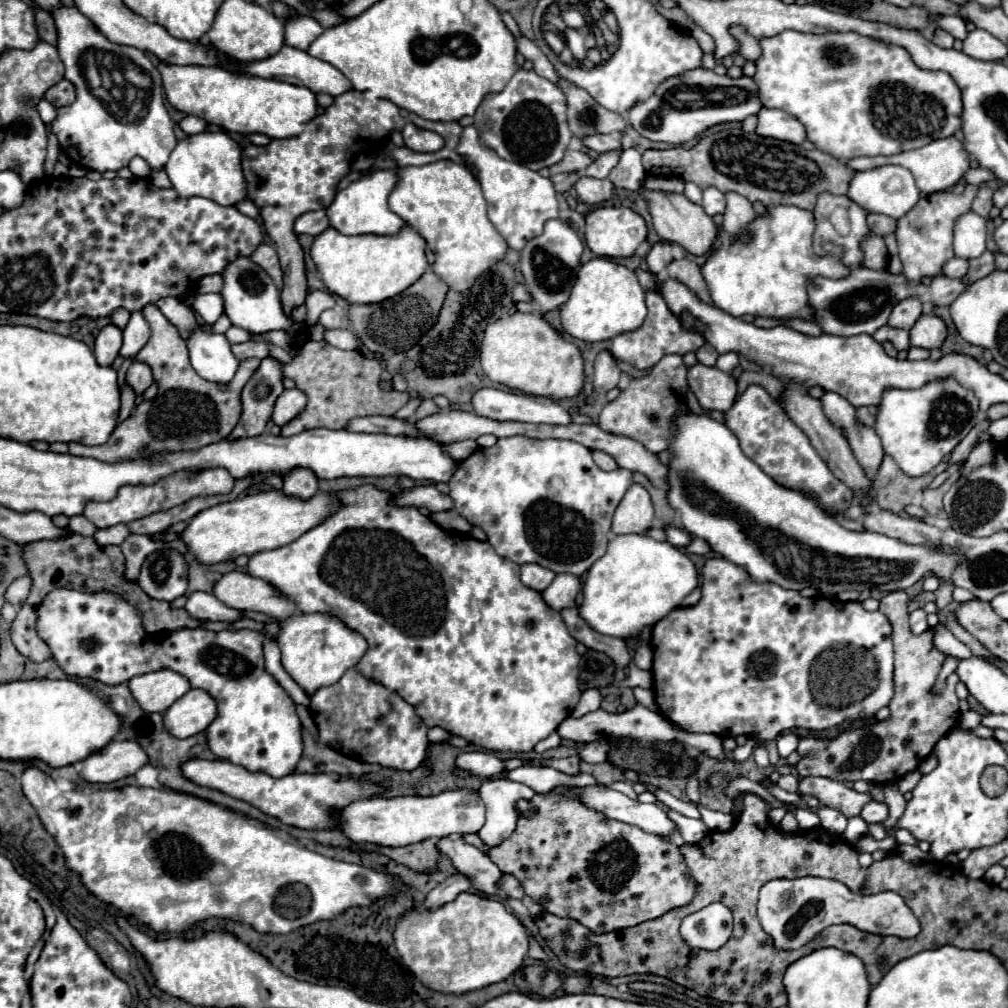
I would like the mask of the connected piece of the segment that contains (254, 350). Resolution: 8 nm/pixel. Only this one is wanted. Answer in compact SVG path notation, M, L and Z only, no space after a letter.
M243 342L243 344L231 344L231 352L233 356L243 362L247 358L267 358L269 350L267 350L267 344L265 342Z

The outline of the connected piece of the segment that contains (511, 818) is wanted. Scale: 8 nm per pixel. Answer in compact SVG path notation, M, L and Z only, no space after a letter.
M489 778L481 784L479 796L487 808L487 822L477 832L487 846L501 844L515 830L519 820L519 812L515 812L515 804L519 800L531 800L535 792L519 782L511 782L507 778Z

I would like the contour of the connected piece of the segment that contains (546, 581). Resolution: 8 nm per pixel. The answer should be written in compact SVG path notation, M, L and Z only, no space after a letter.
M523 564L521 566L521 582L537 592L543 592L551 582L555 574L547 568L541 568L539 564Z

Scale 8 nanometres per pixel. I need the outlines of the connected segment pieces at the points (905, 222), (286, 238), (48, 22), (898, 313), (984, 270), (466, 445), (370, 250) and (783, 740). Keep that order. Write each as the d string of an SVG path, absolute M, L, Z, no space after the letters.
M967 184L965 192L959 196L953 192L927 194L911 212L897 220L895 236L899 244L899 258L903 262L903 276L907 276L907 280L911 280L913 284L921 284L923 278L943 276L943 264L953 258L953 222L957 216L971 208L977 190L979 186Z
M347 90L335 98L325 114L311 120L309 130L305 130L303 134L283 140L271 140L271 144L267 146L249 144L243 148L247 196L261 210L263 226L269 238L275 242L281 270L285 274L281 302L287 316L293 312L293 308L305 304L307 294L303 250L293 230L295 220L309 210L321 210L333 202L335 186L351 170L351 158L361 150L361 146L374 146L374 152L377 152L384 147L379 147L379 140L387 138L391 130L401 130L403 126L405 120L401 118L399 108L389 100L375 98L369 92Z
M37 10L35 12L35 24L37 24L41 40L55 46L57 44L57 28L55 28L53 16L49 12L45 12L45 10Z
M911 296L907 300L901 300L893 310L891 316L887 320L887 326L891 328L903 328L903 330L911 330L915 326L915 322L919 320L919 316L923 314L923 302L917 296Z
M983 253L982 256L977 259L969 260L969 270L962 280L968 282L974 282L990 274L995 269L995 257L992 253Z
M459 440L459 442L451 442L451 444L441 444L443 452L447 452L453 460L463 462L467 456L471 456L479 446L475 440Z
M405 226L395 236L345 236L335 228L327 228L315 238L311 258L331 294L341 296L349 304L379 304L397 296L427 272L425 248L425 240L411 226Z
M783 734L783 736L779 736L777 738L777 748L779 748L781 758L787 758L791 752L795 752L797 742L799 742L799 738L795 734Z

